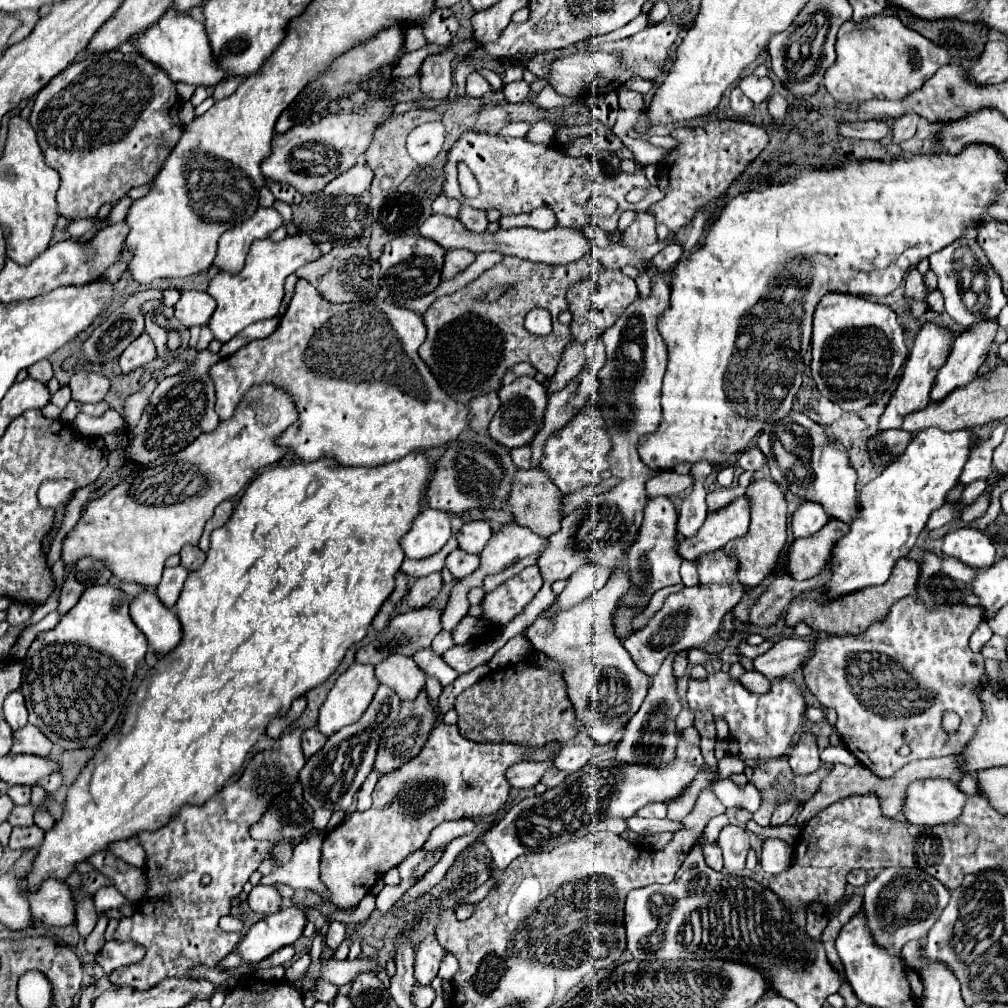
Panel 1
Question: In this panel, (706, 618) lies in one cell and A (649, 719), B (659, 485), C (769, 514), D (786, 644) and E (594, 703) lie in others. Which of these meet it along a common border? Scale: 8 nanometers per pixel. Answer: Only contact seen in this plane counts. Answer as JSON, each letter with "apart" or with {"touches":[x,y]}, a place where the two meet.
{"A":{"touches":[661,664]},"B":"apart","C":{"touches":[736,569]},"D":"apart","E":{"touches":[633,661]}}

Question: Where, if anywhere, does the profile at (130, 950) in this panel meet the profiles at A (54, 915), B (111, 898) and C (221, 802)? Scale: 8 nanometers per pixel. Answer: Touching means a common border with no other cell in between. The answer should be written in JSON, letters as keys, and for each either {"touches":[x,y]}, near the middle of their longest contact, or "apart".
{"A":"apart","B":"apart","C":{"touches":[132,963]}}

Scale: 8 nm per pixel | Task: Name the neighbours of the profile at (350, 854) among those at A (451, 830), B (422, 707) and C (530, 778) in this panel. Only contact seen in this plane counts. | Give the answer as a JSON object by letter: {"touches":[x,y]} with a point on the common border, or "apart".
{"A":{"touches":[446,821]},"B":{"touches":[411,758]},"C":{"touches":[522,761]}}

